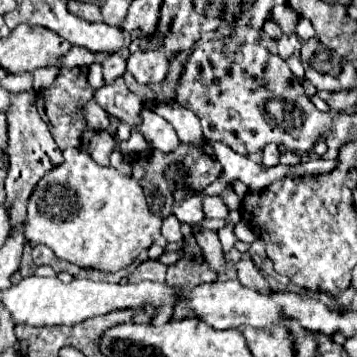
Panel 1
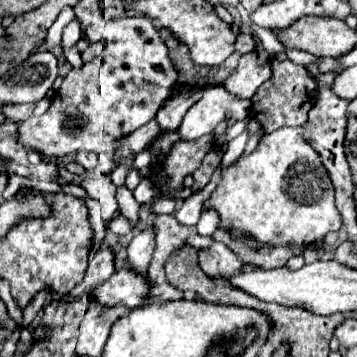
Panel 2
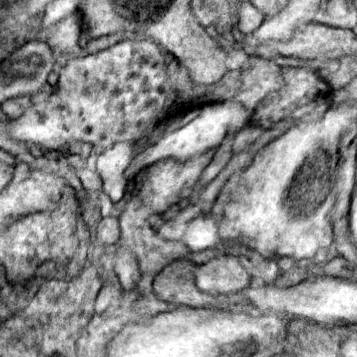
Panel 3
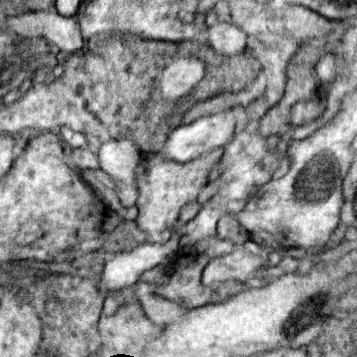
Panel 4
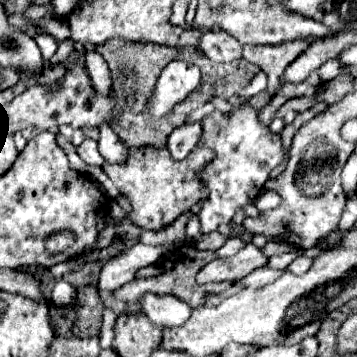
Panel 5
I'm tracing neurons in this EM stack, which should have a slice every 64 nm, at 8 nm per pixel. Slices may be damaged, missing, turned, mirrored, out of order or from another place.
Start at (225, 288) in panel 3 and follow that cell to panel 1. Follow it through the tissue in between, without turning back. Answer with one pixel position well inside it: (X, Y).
(149, 271)

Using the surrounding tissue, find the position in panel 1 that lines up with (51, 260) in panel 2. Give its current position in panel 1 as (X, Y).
(309, 247)

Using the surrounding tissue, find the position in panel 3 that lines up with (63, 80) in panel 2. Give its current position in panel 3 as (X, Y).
(61, 72)

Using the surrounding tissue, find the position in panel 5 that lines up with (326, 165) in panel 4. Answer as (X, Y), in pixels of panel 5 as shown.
(323, 155)

